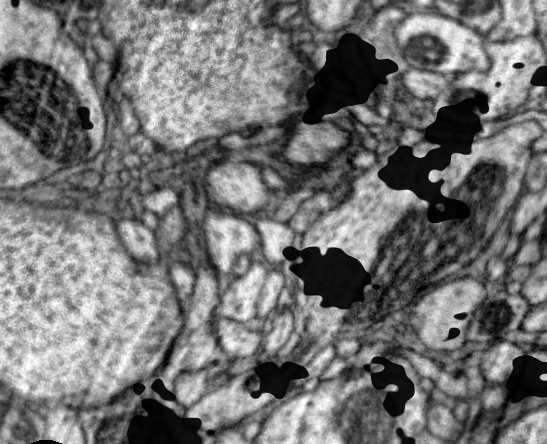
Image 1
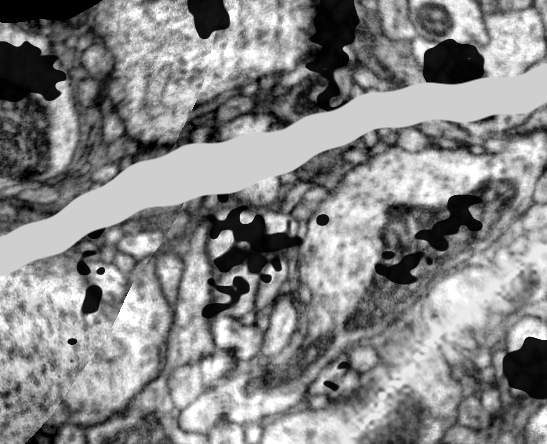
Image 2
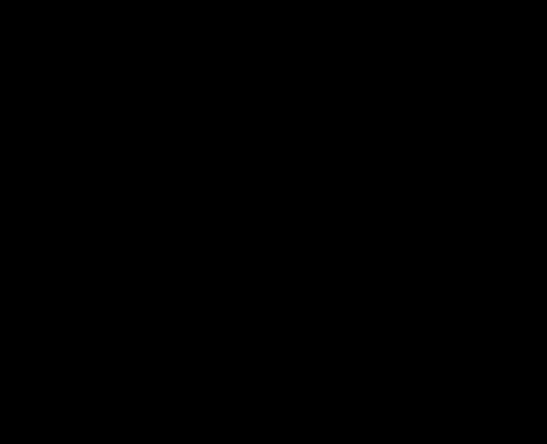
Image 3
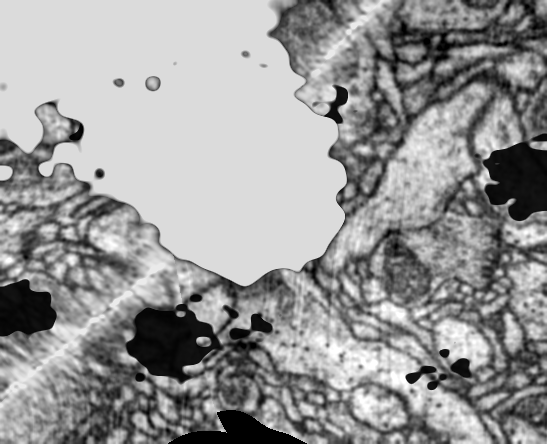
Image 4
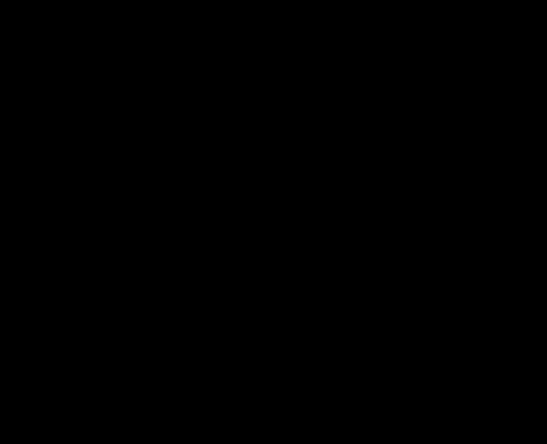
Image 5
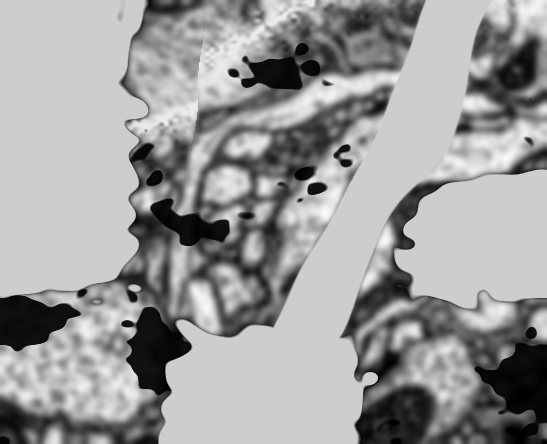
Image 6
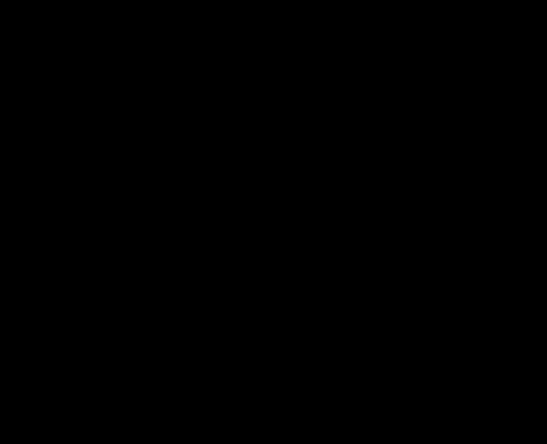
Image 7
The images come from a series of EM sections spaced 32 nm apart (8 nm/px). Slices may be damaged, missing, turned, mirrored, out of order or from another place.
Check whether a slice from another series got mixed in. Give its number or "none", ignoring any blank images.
4

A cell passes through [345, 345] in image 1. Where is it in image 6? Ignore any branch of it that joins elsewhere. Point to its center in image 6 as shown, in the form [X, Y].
[405, 331]

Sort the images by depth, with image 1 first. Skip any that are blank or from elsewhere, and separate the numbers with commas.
1, 2, 6

